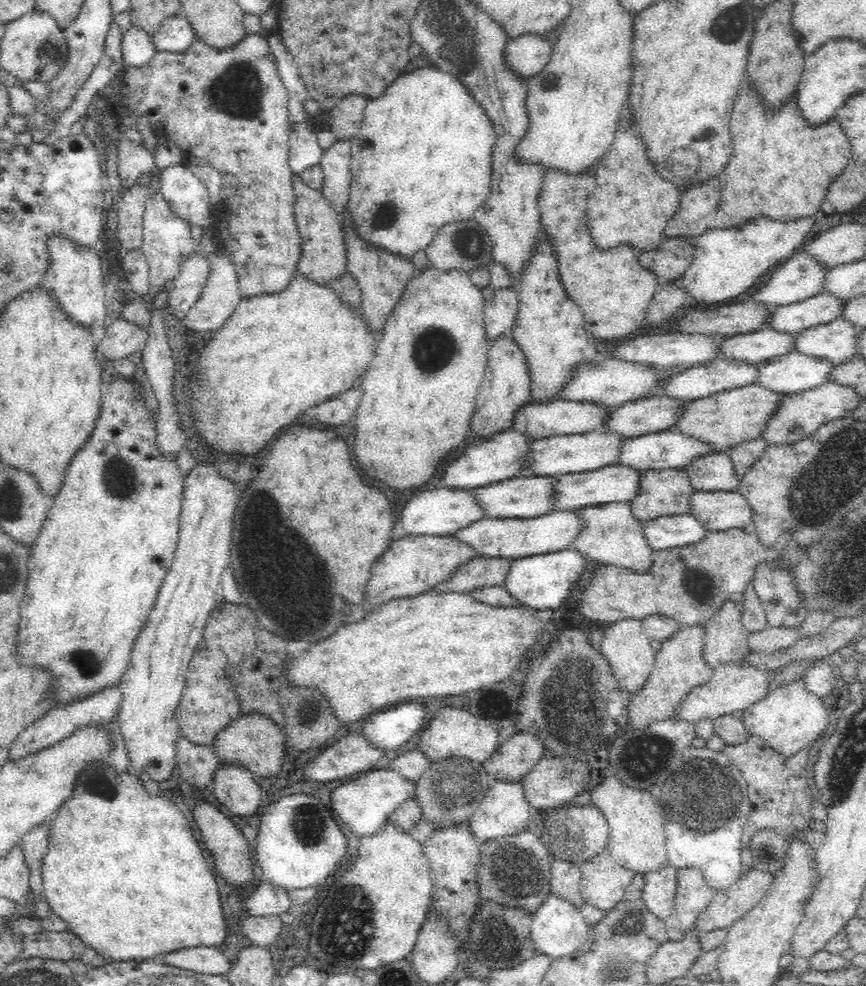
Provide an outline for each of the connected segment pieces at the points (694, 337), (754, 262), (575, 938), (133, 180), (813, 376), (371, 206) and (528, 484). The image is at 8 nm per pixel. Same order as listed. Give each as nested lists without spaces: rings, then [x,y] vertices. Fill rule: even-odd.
[[[674,331],[667,334],[650,334],[638,337],[635,340],[628,340],[612,351],[613,357],[627,360],[628,362],[639,362],[640,364],[653,364],[657,368],[676,367],[689,369],[701,365],[709,360],[721,356],[722,344],[731,336],[728,335],[704,335],[685,331]]]
[[[768,218],[754,219],[753,222],[746,223],[744,227],[728,227],[722,230],[708,230],[704,235],[690,238],[688,241],[694,247],[693,257],[690,267],[686,269],[678,284],[688,296],[694,298],[695,304],[708,304],[713,307],[727,305],[728,300],[738,298],[740,294],[750,292],[750,288],[772,268],[778,267],[790,255],[798,252],[802,248],[804,236],[812,230],[816,218],[799,220],[798,222],[778,223]]]
[[[550,894],[550,898],[532,915],[530,938],[536,954],[546,955],[550,960],[564,959],[586,942],[589,928],[580,910],[576,910],[566,900],[560,900],[554,894]]]
[[[119,136],[118,147],[118,178],[122,184],[121,196],[138,185],[138,176],[150,173],[155,168],[155,155],[148,149]]]
[[[792,351],[760,364],[756,383],[774,392],[798,394],[828,381],[835,366],[830,359]]]
[[[437,67],[434,68],[410,68],[401,74],[385,90],[382,96],[375,99],[368,99],[361,127],[352,138],[349,138],[350,156],[351,156],[351,181],[349,200],[346,204],[345,212],[348,213],[351,220],[351,228],[358,239],[368,243],[370,246],[378,247],[387,254],[398,255],[398,258],[411,260],[411,258],[425,248],[436,238],[437,232],[443,226],[453,222],[466,221],[473,217],[473,214],[482,206],[482,203],[490,194],[491,176],[492,176],[492,152],[496,144],[497,136],[494,131],[494,125],[482,107],[474,101],[466,87],[458,82],[454,76],[442,72]]]
[[[523,475],[503,480],[500,483],[490,483],[485,487],[475,488],[473,492],[480,496],[481,504],[485,507],[485,516],[488,518],[536,518],[557,510],[558,479],[558,475]]]

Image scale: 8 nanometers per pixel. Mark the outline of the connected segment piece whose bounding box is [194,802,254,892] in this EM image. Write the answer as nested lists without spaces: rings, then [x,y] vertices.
[[[206,802],[198,804],[198,808],[194,810],[194,820],[208,850],[212,853],[218,874],[228,882],[228,886],[234,886],[236,890],[244,892],[244,888],[254,880],[254,864],[252,864],[250,848],[248,848],[242,832],[234,826],[234,822],[230,818],[226,818],[224,814],[220,814],[219,810]]]

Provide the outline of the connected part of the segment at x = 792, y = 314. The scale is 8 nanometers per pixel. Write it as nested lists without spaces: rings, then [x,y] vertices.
[[[822,292],[795,304],[781,305],[773,309],[773,318],[766,327],[778,332],[800,333],[836,320],[846,310],[850,299]]]

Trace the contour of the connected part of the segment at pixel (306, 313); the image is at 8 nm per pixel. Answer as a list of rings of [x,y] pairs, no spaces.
[[[296,275],[290,286],[282,294],[254,296],[253,299],[243,299],[236,307],[236,310],[224,322],[223,326],[210,334],[206,346],[200,350],[200,356],[194,364],[194,372],[190,376],[190,410],[192,410],[192,420],[196,432],[202,436],[204,442],[210,444],[216,452],[230,454],[234,456],[252,456],[260,452],[262,448],[268,446],[270,438],[274,438],[278,432],[284,432],[286,426],[290,427],[298,416],[302,416],[308,408],[316,408],[328,400],[336,398],[341,392],[352,388],[355,377],[361,376],[366,372],[369,362],[372,360],[378,339],[371,336],[367,331],[366,324],[362,322],[362,317],[358,311],[350,311],[350,307],[343,307],[335,293],[328,287],[320,287],[312,284],[303,276]]]

